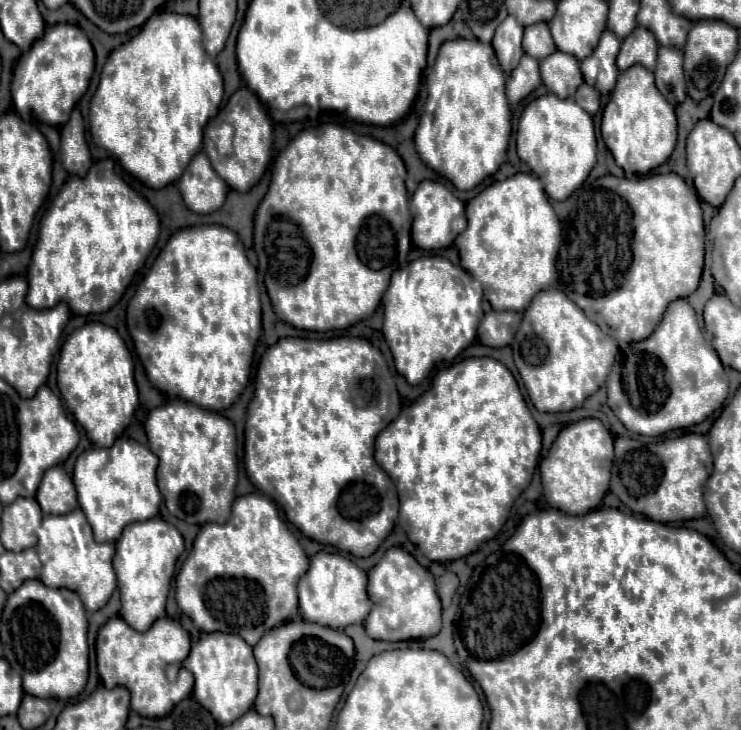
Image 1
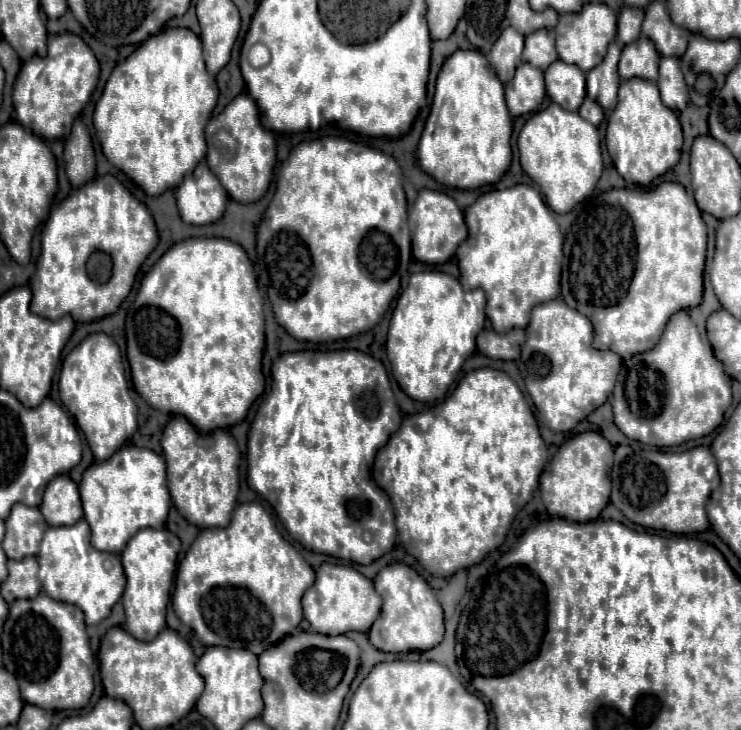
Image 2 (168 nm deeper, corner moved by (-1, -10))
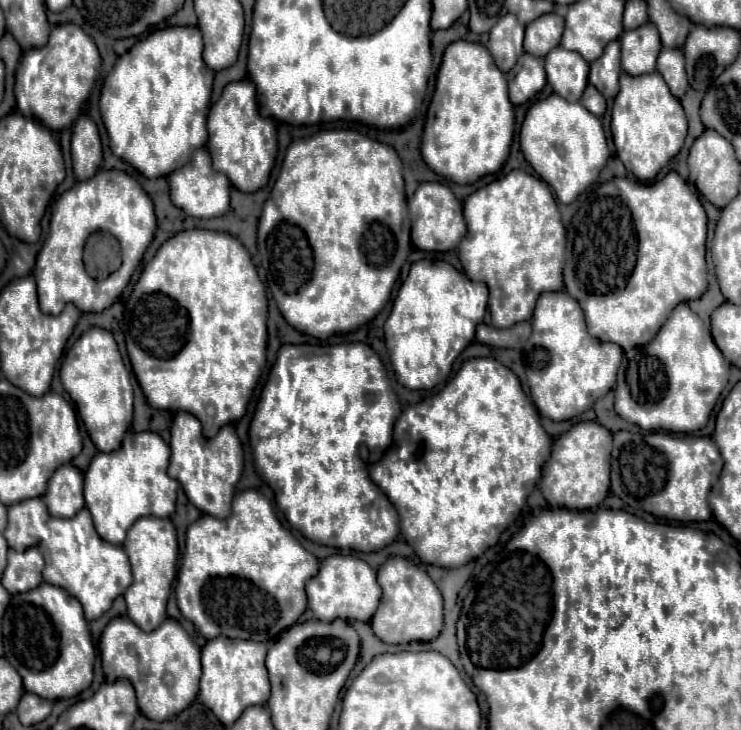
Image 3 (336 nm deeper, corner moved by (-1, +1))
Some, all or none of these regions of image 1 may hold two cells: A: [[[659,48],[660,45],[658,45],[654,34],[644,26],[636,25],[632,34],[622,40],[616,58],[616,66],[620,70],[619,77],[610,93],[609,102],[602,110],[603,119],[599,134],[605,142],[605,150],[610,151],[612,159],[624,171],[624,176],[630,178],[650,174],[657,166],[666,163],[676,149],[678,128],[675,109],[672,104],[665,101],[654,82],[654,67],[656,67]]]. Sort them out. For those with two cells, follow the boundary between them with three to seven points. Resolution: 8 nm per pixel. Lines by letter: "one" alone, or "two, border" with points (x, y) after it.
A: two, border (653, 71), (640, 64), (634, 64), (620, 72)

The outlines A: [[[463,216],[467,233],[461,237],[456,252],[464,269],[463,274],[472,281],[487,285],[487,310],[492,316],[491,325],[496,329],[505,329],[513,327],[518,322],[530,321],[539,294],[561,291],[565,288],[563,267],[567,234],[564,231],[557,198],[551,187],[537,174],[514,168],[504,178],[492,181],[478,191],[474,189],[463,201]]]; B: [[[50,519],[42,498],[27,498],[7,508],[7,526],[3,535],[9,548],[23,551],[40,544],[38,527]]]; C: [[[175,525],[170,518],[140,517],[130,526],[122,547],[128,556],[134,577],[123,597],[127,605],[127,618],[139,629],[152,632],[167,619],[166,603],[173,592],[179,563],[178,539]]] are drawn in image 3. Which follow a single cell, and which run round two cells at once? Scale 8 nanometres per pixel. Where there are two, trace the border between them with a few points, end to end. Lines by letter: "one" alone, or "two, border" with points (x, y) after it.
A: one
B: one
C: one

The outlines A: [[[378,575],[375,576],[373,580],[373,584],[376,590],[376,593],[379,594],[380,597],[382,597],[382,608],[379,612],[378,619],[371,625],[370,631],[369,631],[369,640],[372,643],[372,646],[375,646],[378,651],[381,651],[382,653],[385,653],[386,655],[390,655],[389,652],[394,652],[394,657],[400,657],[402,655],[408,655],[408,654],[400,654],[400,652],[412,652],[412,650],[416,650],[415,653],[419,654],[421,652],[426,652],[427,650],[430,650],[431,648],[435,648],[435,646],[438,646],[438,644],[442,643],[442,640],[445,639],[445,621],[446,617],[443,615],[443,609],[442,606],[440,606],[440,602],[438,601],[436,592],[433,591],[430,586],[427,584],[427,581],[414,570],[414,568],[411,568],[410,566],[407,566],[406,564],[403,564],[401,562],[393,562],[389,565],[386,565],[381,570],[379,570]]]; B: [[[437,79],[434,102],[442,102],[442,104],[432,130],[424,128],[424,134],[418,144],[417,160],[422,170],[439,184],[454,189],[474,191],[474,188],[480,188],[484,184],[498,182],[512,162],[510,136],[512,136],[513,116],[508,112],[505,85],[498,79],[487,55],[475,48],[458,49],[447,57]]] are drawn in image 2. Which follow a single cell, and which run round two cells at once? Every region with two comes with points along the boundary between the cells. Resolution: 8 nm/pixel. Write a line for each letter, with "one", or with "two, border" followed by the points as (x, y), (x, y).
A: one
B: one

